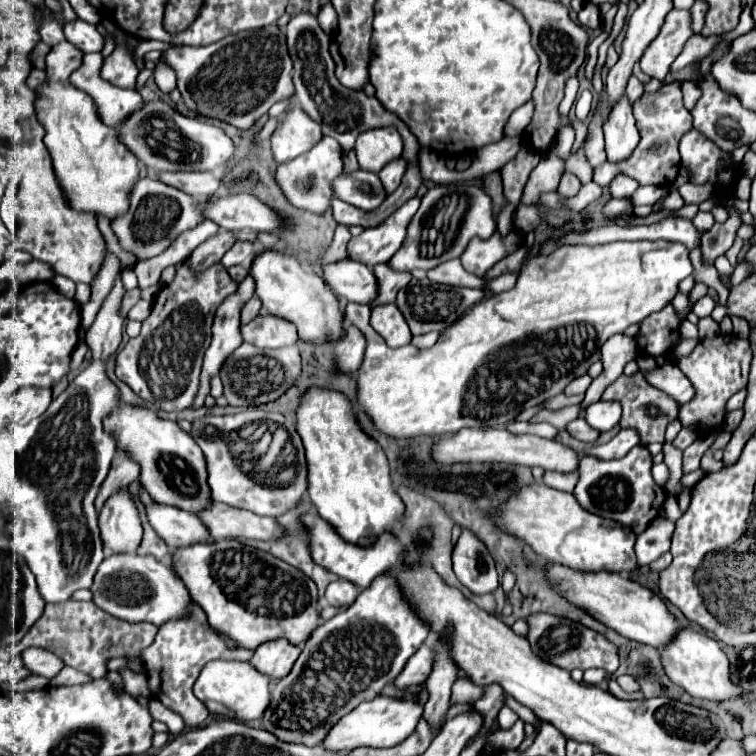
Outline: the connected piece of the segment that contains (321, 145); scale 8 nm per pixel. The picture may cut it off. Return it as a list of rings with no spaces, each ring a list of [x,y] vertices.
[[[324,136],[314,148],[310,148],[306,154],[286,162],[286,164],[280,164],[276,168],[276,174],[274,174],[274,180],[276,184],[280,186],[284,198],[294,206],[294,208],[300,208],[300,210],[310,210],[310,212],[316,212],[316,214],[322,214],[330,208],[330,200],[332,200],[332,194],[334,194],[334,188],[332,188],[332,182],[344,172],[344,152],[342,152],[342,146],[338,144],[338,140],[330,138],[330,136]]]

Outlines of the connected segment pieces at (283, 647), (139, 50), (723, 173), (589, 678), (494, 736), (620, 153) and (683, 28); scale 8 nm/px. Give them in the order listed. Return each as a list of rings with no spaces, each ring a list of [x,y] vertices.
[[[272,640],[272,642],[260,644],[260,648],[250,658],[250,664],[260,674],[280,680],[292,670],[298,656],[300,656],[298,646],[288,644],[288,640]]]
[[[142,40],[138,46],[136,46],[136,50],[134,50],[134,56],[136,56],[138,60],[142,60],[142,62],[144,62],[144,54],[146,54],[146,52],[150,52],[150,50],[160,50],[160,52],[164,52],[166,48],[170,47],[173,47],[173,45],[162,44],[161,41]]]
[[[694,128],[682,136],[678,146],[682,166],[688,170],[692,184],[712,184],[722,200],[734,194],[734,186],[740,180],[740,164],[732,160],[730,152],[718,148]]]
[[[590,668],[590,670],[584,672],[584,682],[598,686],[598,684],[602,684],[602,682],[606,680],[606,676],[608,676],[608,674],[606,674],[602,668]]]
[[[518,720],[512,728],[502,730],[498,728],[486,738],[486,744],[498,748],[498,750],[516,750],[524,740],[524,720]]]
[[[626,96],[612,108],[604,122],[604,138],[606,138],[606,154],[608,162],[628,160],[634,148],[640,142],[640,134],[636,128],[636,120],[632,114],[632,106]]]
[[[670,10],[658,32],[658,36],[648,44],[640,58],[640,68],[646,76],[664,80],[670,72],[672,62],[682,52],[684,42],[692,36],[690,16],[686,10]]]

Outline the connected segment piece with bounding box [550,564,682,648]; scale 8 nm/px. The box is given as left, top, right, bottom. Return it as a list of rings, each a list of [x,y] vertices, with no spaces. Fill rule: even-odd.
[[[550,564],[550,582],[556,584],[558,592],[562,596],[570,596],[574,604],[582,604],[590,614],[594,614],[596,620],[602,620],[608,628],[616,630],[620,636],[628,640],[636,640],[642,644],[650,644],[654,648],[664,648],[674,640],[674,636],[680,632],[680,622],[676,616],[666,608],[666,602],[654,594],[650,588],[640,586],[634,580],[622,578],[620,574],[612,572],[576,572],[566,566]]]

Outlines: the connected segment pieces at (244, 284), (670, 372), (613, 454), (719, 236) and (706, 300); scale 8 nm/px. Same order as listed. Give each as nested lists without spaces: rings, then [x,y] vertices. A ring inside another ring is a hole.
[[[248,274],[240,282],[238,292],[234,296],[230,296],[230,300],[226,300],[226,304],[222,304],[222,308],[218,308],[214,326],[212,326],[212,344],[204,356],[200,388],[194,398],[194,404],[188,410],[196,410],[196,408],[204,406],[206,396],[210,394],[210,380],[216,374],[220,374],[220,368],[226,362],[226,358],[242,344],[240,310],[254,296],[254,292],[256,292],[256,284],[254,284],[254,278]]]
[[[664,364],[662,368],[658,368],[658,372],[650,372],[650,376],[646,376],[646,380],[654,388],[672,396],[680,406],[688,404],[694,398],[692,382],[676,364]]]
[[[628,428],[628,430],[620,430],[610,442],[602,444],[602,446],[594,446],[592,448],[592,456],[598,456],[602,460],[614,460],[614,458],[622,458],[630,452],[630,448],[634,448],[640,442],[638,434]]]
[[[734,208],[730,218],[724,224],[714,224],[712,230],[702,234],[702,260],[706,266],[714,266],[714,260],[732,246],[736,238],[736,230],[740,226],[740,212]]]
[[[704,296],[704,298],[700,298],[700,300],[694,304],[694,314],[696,314],[698,318],[706,318],[706,316],[712,314],[714,308],[716,308],[716,300],[712,300],[710,296]]]

